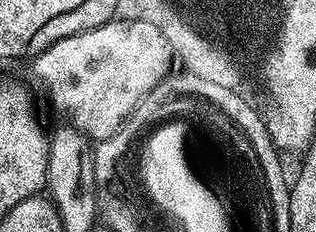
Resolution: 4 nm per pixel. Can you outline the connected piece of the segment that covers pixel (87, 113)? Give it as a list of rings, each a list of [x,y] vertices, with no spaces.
[[[113,19],[107,21],[104,25],[99,25],[93,29],[87,29],[81,33],[75,33],[69,37],[63,37],[53,43],[48,49],[43,49],[42,52],[36,54],[35,57],[31,58],[30,65],[32,65],[32,73],[40,80],[40,85],[44,88],[44,93],[48,96],[48,101],[65,117],[67,124],[71,128],[77,129],[78,132],[83,133],[85,137],[91,139],[93,142],[104,141],[110,136],[114,136],[118,131],[118,127],[126,120],[126,118],[132,114],[135,109],[138,99],[145,97],[152,88],[154,88],[158,82],[165,80],[169,75],[168,68],[171,67],[172,61],[174,62],[174,54],[172,48],[168,43],[169,34],[165,32],[161,26],[150,22],[144,21],[129,21],[121,19]]]

